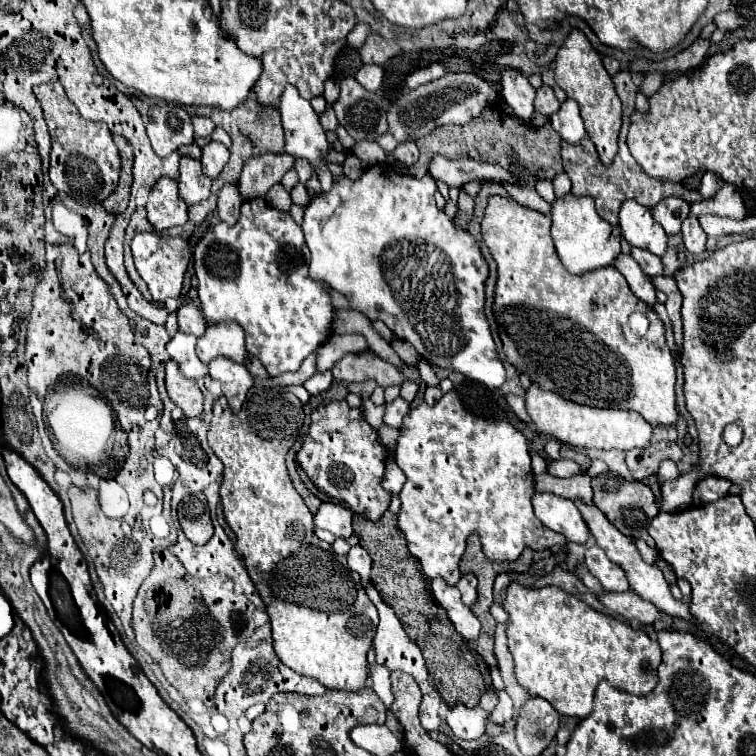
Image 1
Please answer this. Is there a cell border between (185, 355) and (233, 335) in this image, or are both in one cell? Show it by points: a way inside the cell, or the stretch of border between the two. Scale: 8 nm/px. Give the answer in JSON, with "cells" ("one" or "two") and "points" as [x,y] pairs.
{"cells":"two","points":[[197,338],[197,345],[195,348],[196,353],[198,354],[198,357],[200,358],[200,361],[202,361],[202,363],[209,364]]}

